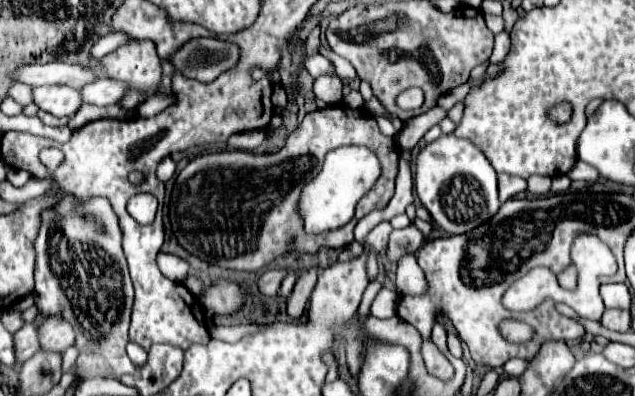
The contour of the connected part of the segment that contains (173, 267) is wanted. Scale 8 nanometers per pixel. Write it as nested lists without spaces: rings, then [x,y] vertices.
[[[158,253],[158,267],[162,271],[164,277],[172,279],[172,281],[182,281],[188,273],[188,263],[182,261],[176,255],[168,255],[168,253]]]

